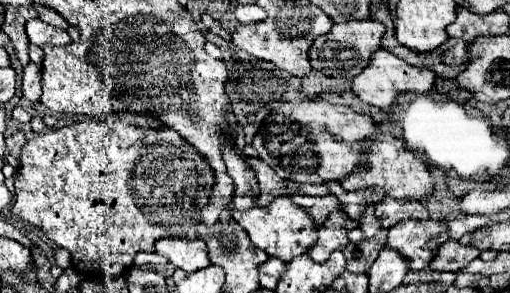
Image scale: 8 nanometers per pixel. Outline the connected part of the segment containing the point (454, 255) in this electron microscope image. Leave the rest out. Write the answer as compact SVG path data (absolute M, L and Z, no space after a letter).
M447 241L441 245L437 257L431 261L433 271L457 271L461 267L467 267L471 261L479 257L479 249L471 245L461 245L459 241Z

